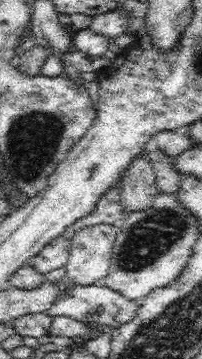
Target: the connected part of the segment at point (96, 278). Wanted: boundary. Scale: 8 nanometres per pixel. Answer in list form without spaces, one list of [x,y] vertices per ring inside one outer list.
[[[98,224],[76,232],[70,239],[70,252],[64,266],[66,281],[72,284],[81,284],[82,286],[103,283],[103,279],[108,276],[118,231],[119,229],[112,224]]]

